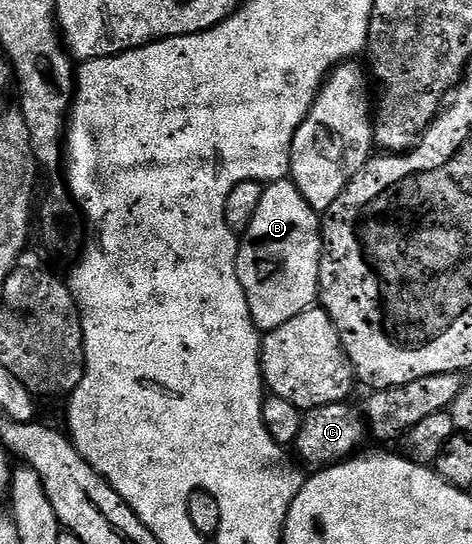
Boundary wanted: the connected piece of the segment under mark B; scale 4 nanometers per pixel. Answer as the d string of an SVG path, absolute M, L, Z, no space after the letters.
M291 180L270 182L264 186L264 195L258 204L258 212L254 212L254 220L250 220L247 230L239 239L240 251L236 257L238 280L248 297L252 319L261 332L274 330L286 324L286 320L294 320L302 312L313 309L318 298L312 294L280 294L303 280L304 274L299 270L300 258L319 259L321 243L318 235L321 223L318 211L310 208L310 204L302 196L302 192Z

